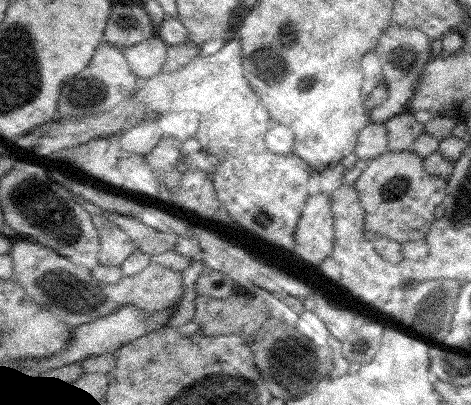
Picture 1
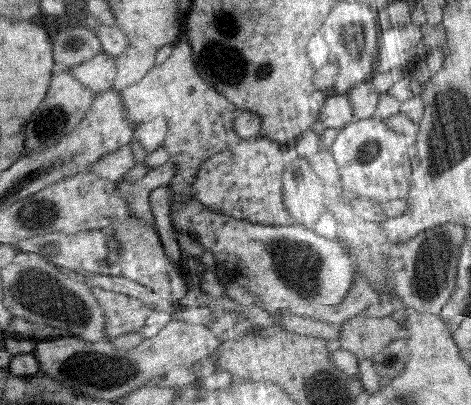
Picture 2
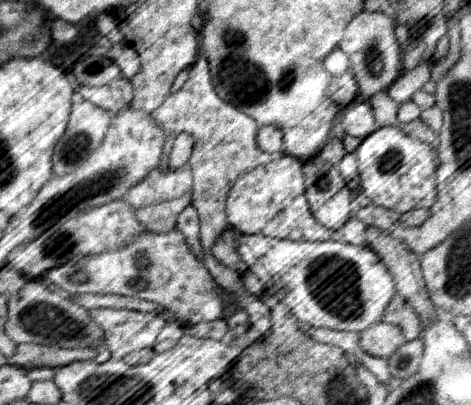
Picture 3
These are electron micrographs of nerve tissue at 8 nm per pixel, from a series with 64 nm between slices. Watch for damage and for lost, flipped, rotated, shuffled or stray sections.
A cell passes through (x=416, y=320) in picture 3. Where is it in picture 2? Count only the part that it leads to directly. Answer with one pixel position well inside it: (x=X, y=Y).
(x=362, y=298)

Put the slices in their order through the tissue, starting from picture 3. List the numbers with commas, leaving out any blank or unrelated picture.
3, 2, 1

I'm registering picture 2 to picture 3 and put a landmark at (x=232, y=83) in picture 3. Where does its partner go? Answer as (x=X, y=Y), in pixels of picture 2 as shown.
(x=215, y=64)

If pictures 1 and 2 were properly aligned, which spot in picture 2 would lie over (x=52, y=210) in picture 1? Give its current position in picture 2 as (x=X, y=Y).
(x=57, y=296)

